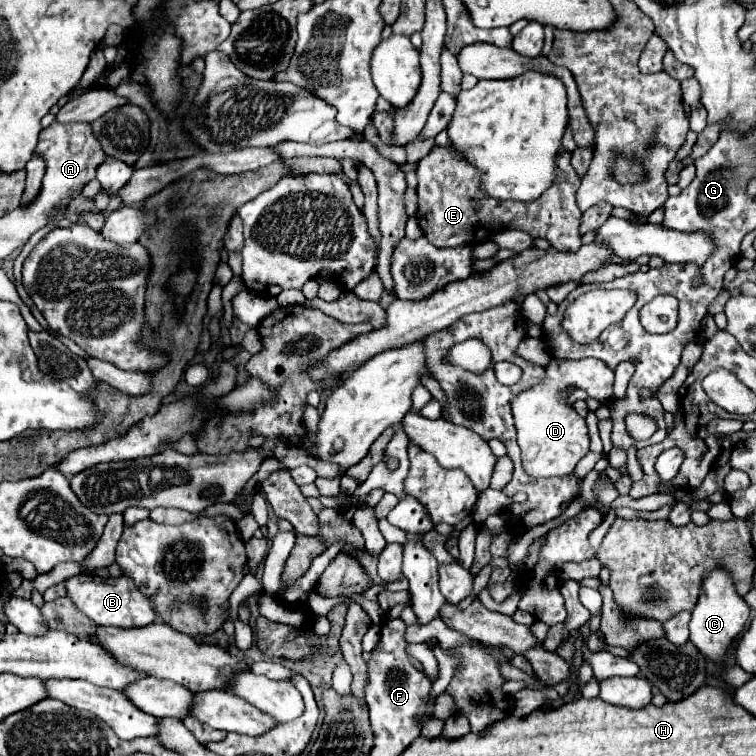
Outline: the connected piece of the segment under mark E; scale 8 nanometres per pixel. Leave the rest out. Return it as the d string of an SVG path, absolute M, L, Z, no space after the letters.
M433 147L433 151L419 161L417 169L417 193L419 193L419 209L417 221L423 229L423 235L435 247L459 247L467 243L479 243L489 239L491 233L501 229L519 229L529 233L533 239L547 239L555 249L575 253L581 247L579 235L579 221L581 211L575 201L577 185L581 185L579 175L571 167L571 155L567 151L559 153L557 159L557 179L553 185L531 203L519 201L495 201L487 197L481 189L479 171L455 149L449 151L447 147Z

